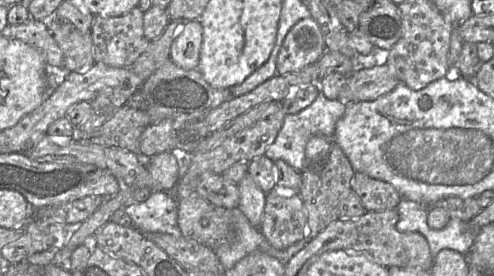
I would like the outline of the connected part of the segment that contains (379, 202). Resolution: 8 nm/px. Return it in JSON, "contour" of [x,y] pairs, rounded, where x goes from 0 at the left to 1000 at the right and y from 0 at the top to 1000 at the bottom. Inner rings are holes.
{"contour":[[[719,623],[711,681],[729,714],[741,764],[800,757],[814,725],[806,692],[787,663]]]}

